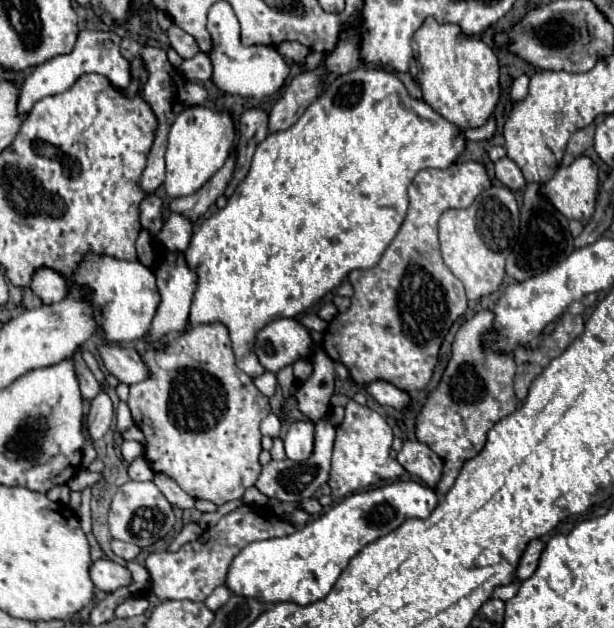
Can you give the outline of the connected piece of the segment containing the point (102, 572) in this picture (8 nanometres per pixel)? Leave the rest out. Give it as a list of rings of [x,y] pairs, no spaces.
[[[102,558],[102,560],[96,560],[92,566],[90,566],[90,578],[94,582],[94,586],[102,592],[114,592],[122,586],[130,586],[132,584],[132,574],[128,572],[128,568],[108,560],[108,558]]]

